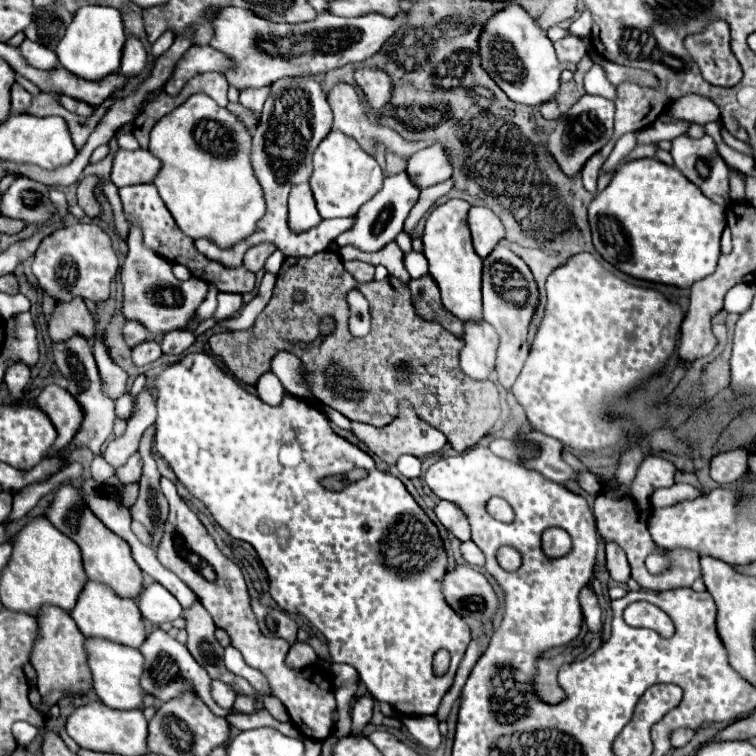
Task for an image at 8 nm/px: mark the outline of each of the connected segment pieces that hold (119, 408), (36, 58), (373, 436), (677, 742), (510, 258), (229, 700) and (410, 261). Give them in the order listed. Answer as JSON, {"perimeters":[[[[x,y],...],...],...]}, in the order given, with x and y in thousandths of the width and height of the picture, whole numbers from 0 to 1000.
{"perimeters":[[[[165,520],[152,532],[153,549],[171,556],[173,542],[176,538],[176,529],[171,520]]],[[[32,53],[26,58],[26,66],[32,69],[32,77],[37,79],[37,85],[42,85],[45,90],[53,90],[53,93],[69,93],[77,87],[77,74],[74,69],[69,69],[66,63],[56,61],[56,58],[48,58],[42,53]]],[[[529,532],[529,545],[526,550],[505,563],[505,566],[497,566],[497,563],[489,563],[489,561],[479,561],[479,558],[466,558],[466,571],[495,598],[500,601],[511,614],[524,614],[524,608],[532,603],[532,601],[545,601],[550,606],[558,606],[563,601],[574,601],[579,595],[585,595],[585,590],[590,587],[590,577],[585,571],[579,571],[574,563],[563,561],[561,556],[556,556],[540,532]]],[[[899,963],[899,966],[894,966],[894,968],[889,971],[889,987],[892,987],[892,989],[905,987],[905,984],[910,984],[910,981],[915,979],[915,974],[918,974],[918,966],[913,966],[913,963]]],[[[659,325],[640,341],[638,392],[640,392],[640,423],[651,429],[656,439],[661,442],[661,460],[656,474],[659,503],[667,513],[672,513],[685,500],[698,471],[698,460],[690,460],[690,458],[696,458],[698,429],[712,402],[712,381],[696,347],[688,341],[688,349],[685,349],[685,341],[677,336],[677,331],[672,331],[669,325]]],[[[283,899],[283,902],[280,902],[280,923],[283,923],[283,929],[286,929],[288,934],[304,939],[307,931],[310,931],[312,921],[312,915],[304,906],[291,899]]],[[[556,333],[537,336],[534,339],[534,349],[537,349],[537,357],[542,360],[545,368],[556,368],[556,365],[563,365],[566,362],[566,344]]]]}

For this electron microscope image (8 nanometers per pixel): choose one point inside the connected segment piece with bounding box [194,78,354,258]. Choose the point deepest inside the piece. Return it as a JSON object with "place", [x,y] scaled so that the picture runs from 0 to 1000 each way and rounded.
{"place":[392,156]}

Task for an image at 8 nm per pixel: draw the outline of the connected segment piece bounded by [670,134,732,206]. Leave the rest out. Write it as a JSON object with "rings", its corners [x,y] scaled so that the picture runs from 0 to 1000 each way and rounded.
{"rings":[[[902,177],[897,183],[889,185],[889,198],[886,198],[889,209],[892,209],[892,220],[905,230],[910,233],[913,241],[918,241],[921,246],[926,246],[926,251],[942,262],[947,270],[955,270],[955,272],[963,272],[968,265],[966,265],[966,257],[963,257],[963,233],[966,233],[966,222],[963,217],[958,217],[955,206],[950,204],[947,198],[947,188],[942,185],[942,180],[929,180],[929,183],[913,183],[910,177]]]}

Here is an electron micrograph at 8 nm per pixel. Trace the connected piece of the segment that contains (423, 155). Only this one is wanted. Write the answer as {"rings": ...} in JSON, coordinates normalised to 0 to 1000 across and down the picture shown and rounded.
{"rings":[[[582,190],[566,193],[556,201],[550,201],[542,212],[540,212],[540,235],[545,243],[550,243],[550,249],[566,249],[574,243],[582,243],[587,238],[593,238],[598,233],[598,220],[593,217],[590,201],[587,196],[582,196]]]}

